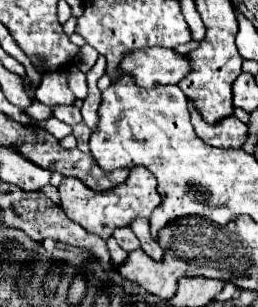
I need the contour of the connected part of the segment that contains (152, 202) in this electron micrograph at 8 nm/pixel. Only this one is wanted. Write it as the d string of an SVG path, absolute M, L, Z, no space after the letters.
M133 168L129 172L129 178L111 188L109 192L93 192L89 188L85 188L85 184L81 184L79 180L71 180L71 178L63 178L61 186L59 186L59 198L61 198L61 210L65 212L65 216L83 226L87 232L101 236L103 240L113 236L115 228L123 228L129 226L135 218L149 218L151 212L159 206L161 196L155 190L157 180L153 180L153 174L145 168Z

